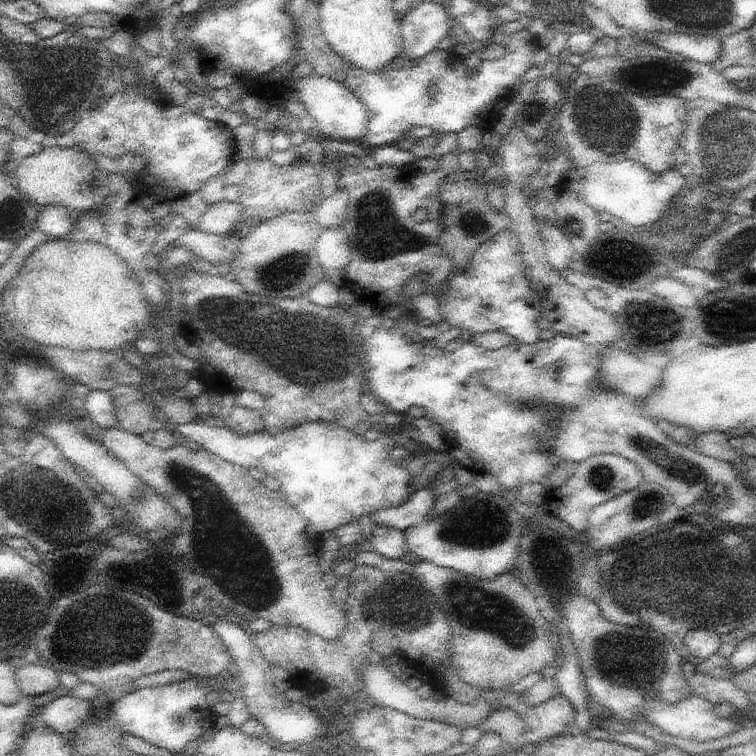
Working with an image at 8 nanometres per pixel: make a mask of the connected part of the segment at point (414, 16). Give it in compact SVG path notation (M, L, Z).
M422 1L412 6L401 24L403 56L408 60L421 59L437 48L454 32L448 24L449 17L447 6L436 2Z

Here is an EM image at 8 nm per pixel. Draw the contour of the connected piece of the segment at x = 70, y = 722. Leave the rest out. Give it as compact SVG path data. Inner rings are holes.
M60 693L43 702L40 708L44 724L69 738L89 717L93 707L90 699Z

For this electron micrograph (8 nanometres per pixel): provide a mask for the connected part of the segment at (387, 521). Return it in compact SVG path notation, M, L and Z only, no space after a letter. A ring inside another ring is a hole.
M429 484L416 491L405 504L377 510L373 514L373 524L384 524L405 531L410 526L420 524L424 518L430 519L430 510L434 508L434 502L436 502L434 486Z

